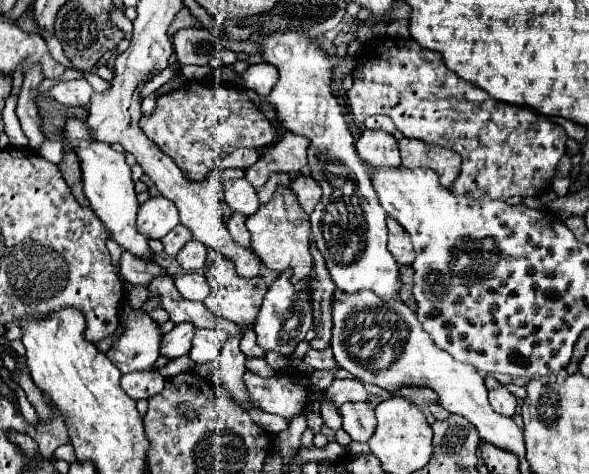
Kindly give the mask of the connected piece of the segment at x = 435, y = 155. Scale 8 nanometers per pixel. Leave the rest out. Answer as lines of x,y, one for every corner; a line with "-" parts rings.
408,137
400,141
400,157
402,157
402,165
408,169
416,169
416,167
434,169
440,175
440,183
444,187
450,187
456,181
462,165
462,157
456,155
454,151

